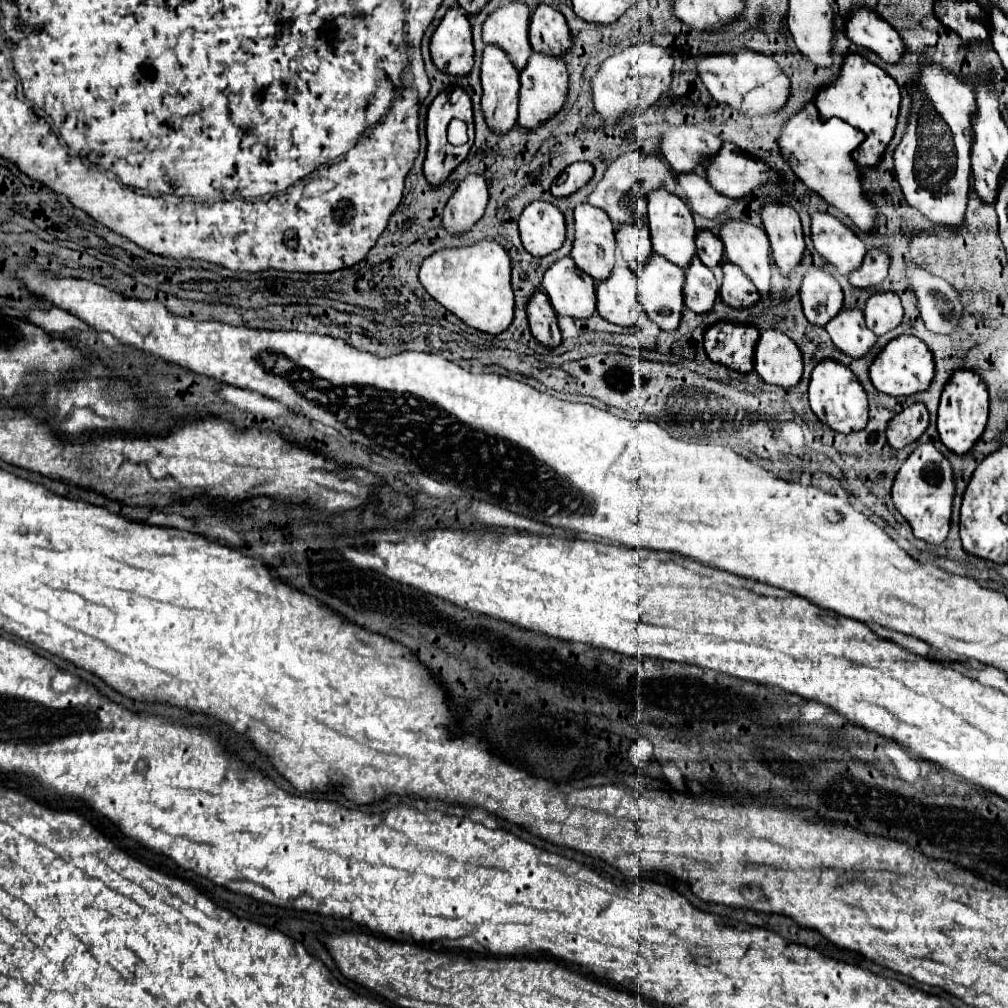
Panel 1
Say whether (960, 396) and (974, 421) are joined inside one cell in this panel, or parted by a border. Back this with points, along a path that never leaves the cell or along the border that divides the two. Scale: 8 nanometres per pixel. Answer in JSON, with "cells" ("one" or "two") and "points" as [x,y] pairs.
{"cells":"one","points":[[967,410],[969,420]]}

